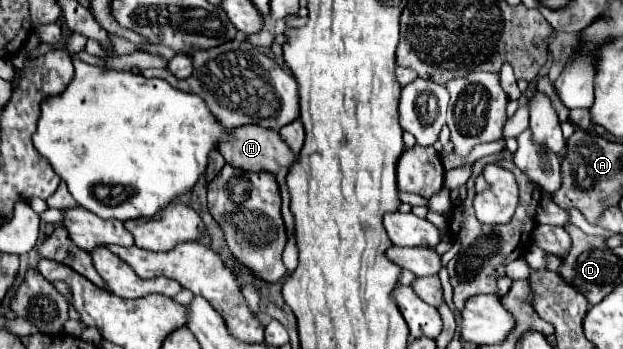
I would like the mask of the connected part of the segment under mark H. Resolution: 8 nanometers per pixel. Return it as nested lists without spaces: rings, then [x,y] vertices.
[[[255,124],[229,130],[229,142],[219,144],[219,152],[223,154],[225,162],[235,168],[241,168],[245,172],[267,172],[267,174],[275,176],[279,186],[285,184],[285,176],[287,176],[291,164],[297,160],[295,154],[291,152],[291,148],[281,140],[279,132],[265,130]]]

